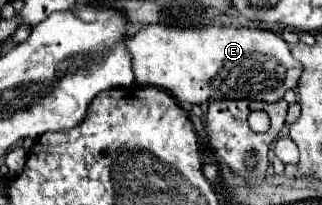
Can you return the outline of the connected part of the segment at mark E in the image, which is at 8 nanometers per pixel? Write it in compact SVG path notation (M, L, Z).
M145 25L135 35L125 37L123 43L131 53L135 83L169 91L183 109L223 97L269 103L279 101L285 91L295 87L301 75L301 63L289 53L285 39L265 29L233 29L217 25L179 29Z

